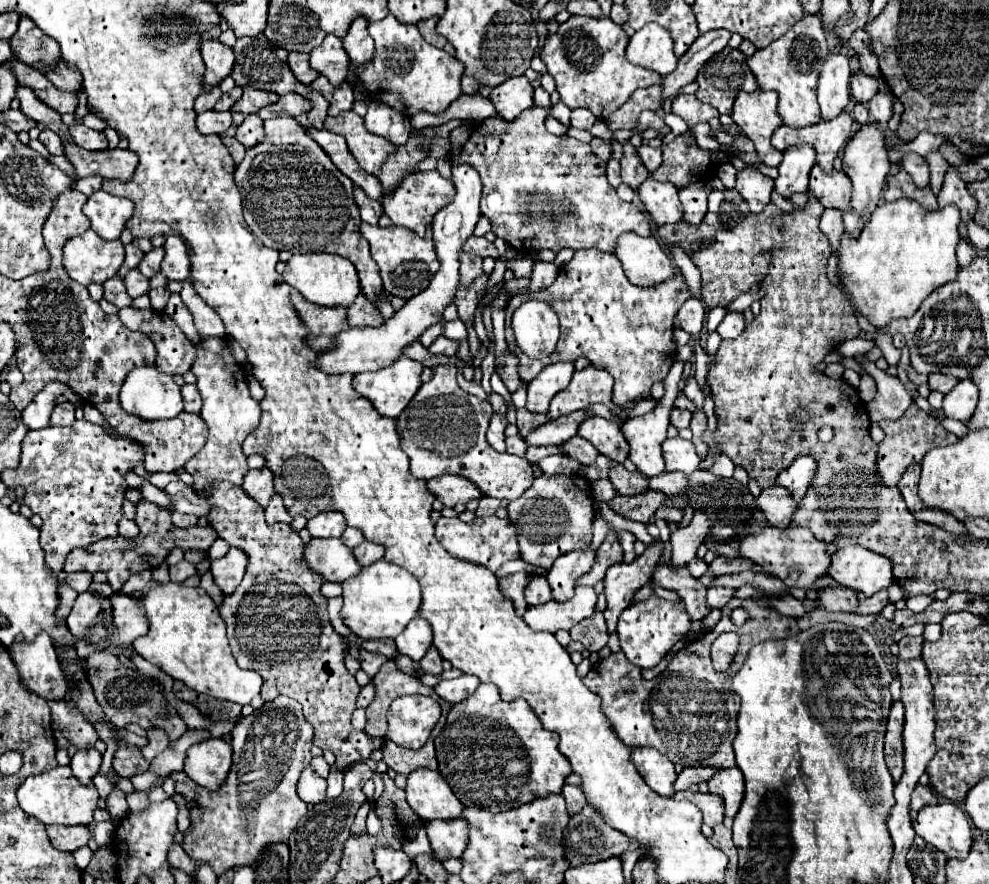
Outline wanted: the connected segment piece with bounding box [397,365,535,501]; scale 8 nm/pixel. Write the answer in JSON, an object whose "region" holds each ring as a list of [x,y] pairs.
{"region":[[[435,367],[433,379],[421,385],[397,419],[401,449],[413,463],[413,477],[429,481],[445,473],[455,473],[477,483],[483,495],[513,501],[521,497],[535,479],[531,463],[523,457],[499,453],[485,441],[493,407],[491,403],[479,401],[475,395],[463,391],[457,385],[455,375],[455,367]]]}

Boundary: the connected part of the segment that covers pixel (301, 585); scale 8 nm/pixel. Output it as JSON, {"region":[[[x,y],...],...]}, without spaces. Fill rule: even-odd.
{"region":[[[217,481],[203,491],[195,491],[209,495],[207,501],[211,509],[207,519],[217,535],[247,553],[249,563],[241,585],[231,595],[223,597],[217,611],[227,625],[227,637],[237,665],[241,669],[253,669],[263,677],[263,701],[273,701],[279,695],[297,699],[303,705],[307,723],[315,729],[313,743],[323,751],[333,751],[339,771],[347,771],[353,763],[369,759],[385,741],[393,741],[407,749],[421,749],[441,717],[439,703],[425,695],[403,695],[392,702],[385,739],[371,739],[365,731],[353,729],[349,717],[355,709],[359,683],[345,669],[347,645],[329,621],[327,597],[319,591],[325,579],[307,565],[301,537],[287,523],[269,527],[263,517],[263,507],[229,481]],[[269,581],[281,585],[265,585]],[[291,585],[297,585],[297,601],[289,601],[287,597]],[[289,633],[313,635],[295,635],[289,639]]]}

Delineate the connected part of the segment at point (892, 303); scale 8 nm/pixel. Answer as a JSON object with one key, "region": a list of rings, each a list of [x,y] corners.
{"region":[[[903,197],[877,205],[859,239],[841,237],[839,271],[845,291],[855,299],[857,309],[871,325],[885,327],[891,319],[911,317],[931,291],[957,277],[959,263],[955,249],[961,241],[959,215],[953,203],[927,211],[913,199]]]}

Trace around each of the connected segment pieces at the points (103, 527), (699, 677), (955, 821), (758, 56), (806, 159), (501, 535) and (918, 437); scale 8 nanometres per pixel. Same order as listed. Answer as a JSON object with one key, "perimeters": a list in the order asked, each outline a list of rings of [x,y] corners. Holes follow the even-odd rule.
{"perimeters":[[[[77,419],[69,427],[43,427],[29,431],[23,439],[21,463],[13,471],[3,471],[1,481],[7,487],[19,485],[25,489],[23,503],[43,519],[41,525],[41,547],[45,551],[47,567],[59,575],[65,563],[65,557],[75,547],[87,547],[99,539],[117,535],[117,521],[121,515],[121,505],[125,503],[127,485],[123,475],[135,467],[137,461],[143,461],[143,447],[131,439],[113,439],[105,433],[103,427]]],[[[731,599],[723,609],[723,617],[711,629],[705,633],[701,639],[691,641],[687,647],[675,653],[667,669],[647,681],[641,675],[641,667],[633,665],[623,651],[611,653],[609,657],[601,659],[591,667],[591,671],[583,677],[583,683],[587,685],[589,691],[601,697],[601,711],[609,719],[611,729],[615,735],[629,747],[655,747],[659,753],[667,755],[675,765],[683,767],[705,767],[713,765],[719,769],[727,769],[735,765],[735,755],[733,755],[733,739],[737,733],[737,713],[739,713],[739,697],[731,691],[731,677],[739,671],[743,665],[743,659],[747,651],[759,643],[759,639],[785,639],[793,633],[799,633],[797,621],[791,617],[783,617],[773,609],[759,607],[755,601],[741,601],[741,599]],[[735,607],[743,607],[749,613],[749,619],[743,627],[735,627],[729,619],[731,611]],[[733,631],[739,635],[739,651],[735,653],[735,659],[725,673],[717,673],[711,667],[709,659],[709,649],[715,637],[721,633]],[[629,673],[631,679],[635,681],[635,687],[631,693],[625,693],[619,687],[619,679]]],[[[939,803],[919,811],[915,833],[943,851],[949,859],[963,859],[973,845],[973,827],[965,811],[955,803]]],[[[805,15],[795,23],[783,37],[769,43],[763,49],[757,49],[749,59],[749,67],[757,77],[757,83],[763,91],[777,91],[779,95],[779,115],[789,127],[805,127],[821,119],[817,103],[817,77],[819,67],[827,55],[827,37],[817,15]]],[[[807,143],[787,147],[779,165],[779,177],[775,179],[775,191],[783,197],[789,197],[791,193],[807,193],[809,171],[815,165],[815,157],[815,147]]],[[[495,515],[491,517],[479,517],[471,523],[463,523],[459,519],[447,519],[441,517],[435,523],[435,535],[441,541],[441,545],[453,555],[463,561],[481,563],[489,567],[493,573],[511,559],[519,559],[519,545],[517,545],[517,531],[509,519],[499,519]]],[[[915,403],[907,409],[907,415],[903,415],[903,419],[891,423],[879,423],[879,427],[885,431],[885,439],[879,443],[879,451],[877,451],[877,475],[881,477],[883,485],[897,485],[903,471],[913,465],[913,463],[921,463],[925,453],[931,451],[937,445],[951,445],[957,441],[957,437],[949,431],[945,431],[939,421],[935,421],[935,417],[931,417],[927,411],[919,409]]]]}

